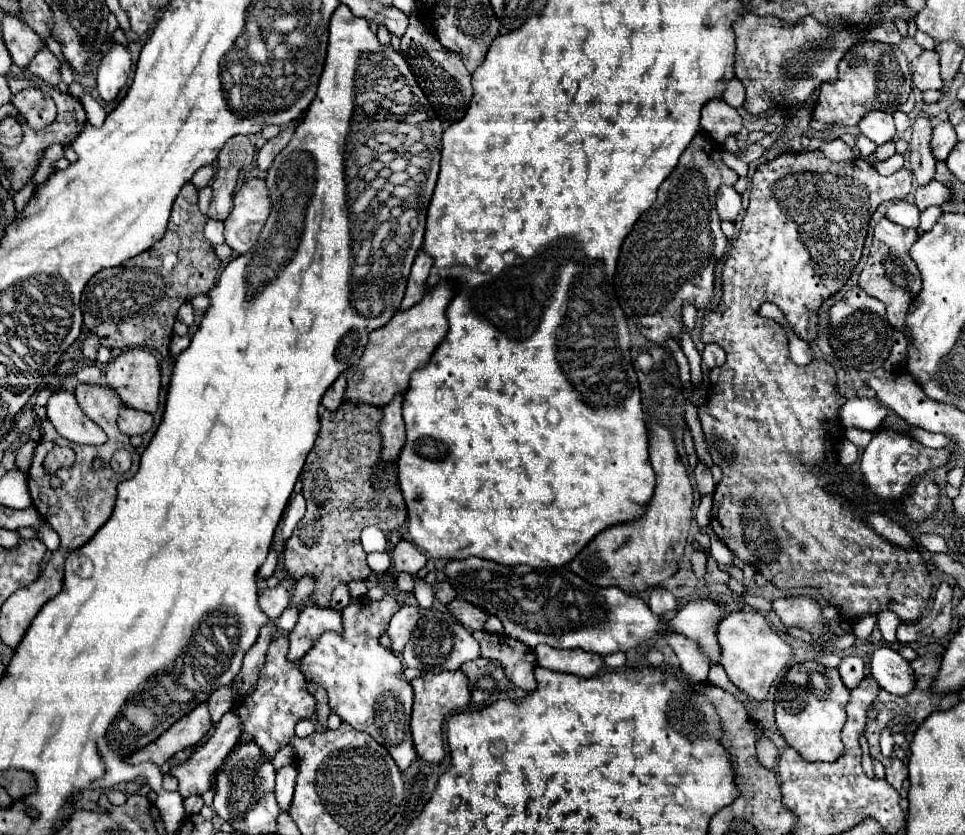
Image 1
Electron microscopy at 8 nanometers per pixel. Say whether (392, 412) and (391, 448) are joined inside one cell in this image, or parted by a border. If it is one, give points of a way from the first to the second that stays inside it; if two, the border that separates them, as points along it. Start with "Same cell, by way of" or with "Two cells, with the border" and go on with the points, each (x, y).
Same cell, by way of (389, 430)

